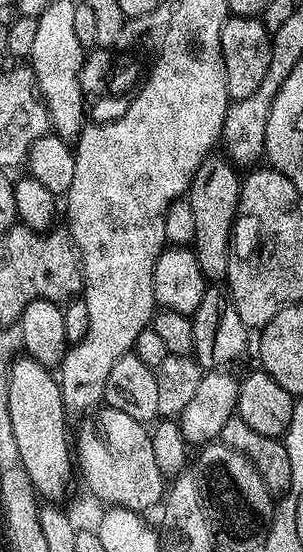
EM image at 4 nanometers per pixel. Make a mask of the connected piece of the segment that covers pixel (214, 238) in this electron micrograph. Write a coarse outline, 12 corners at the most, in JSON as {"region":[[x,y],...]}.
{"region":[[224,155],[195,170],[191,245],[206,281],[229,275],[242,177]]}

